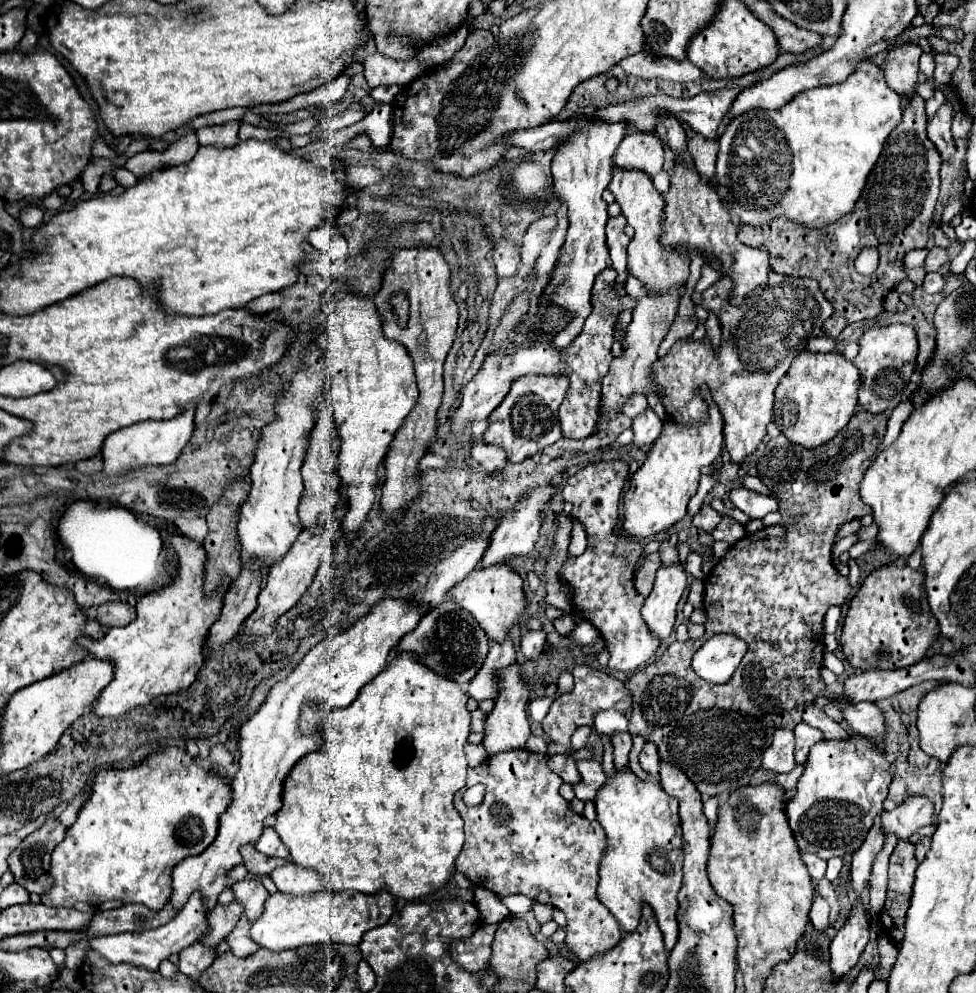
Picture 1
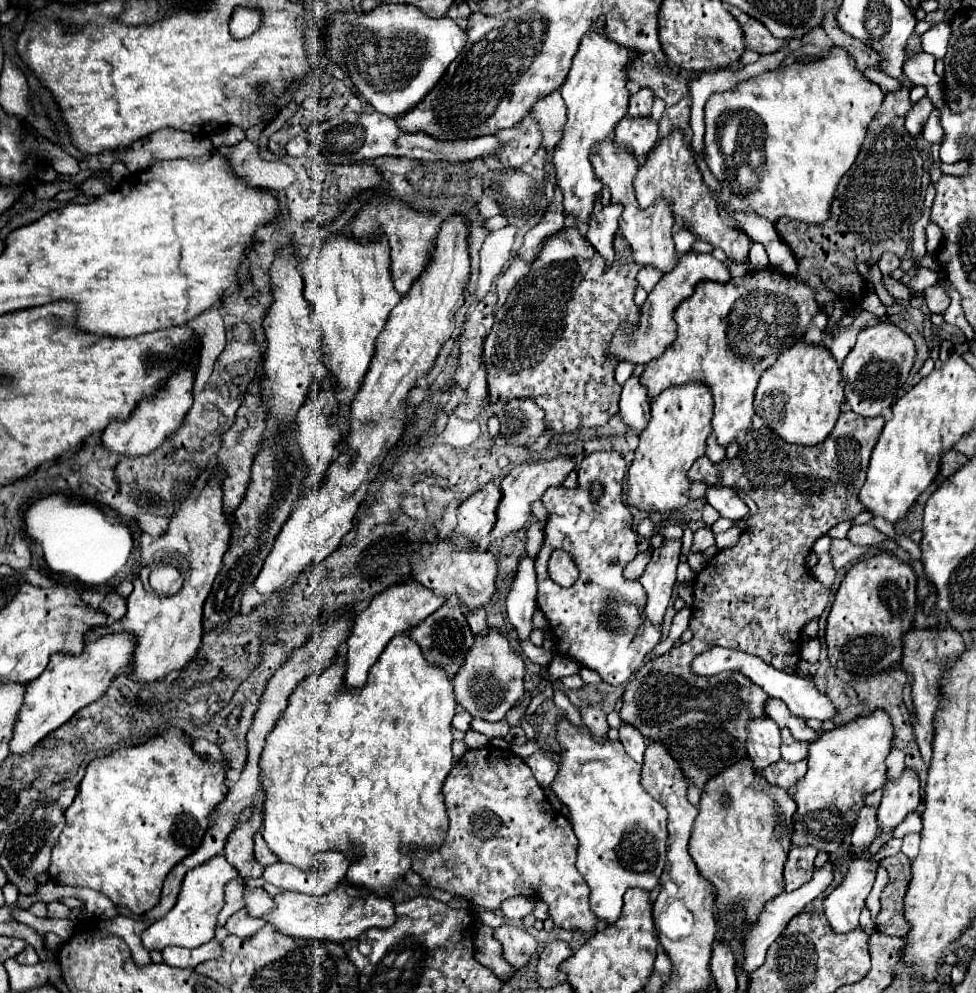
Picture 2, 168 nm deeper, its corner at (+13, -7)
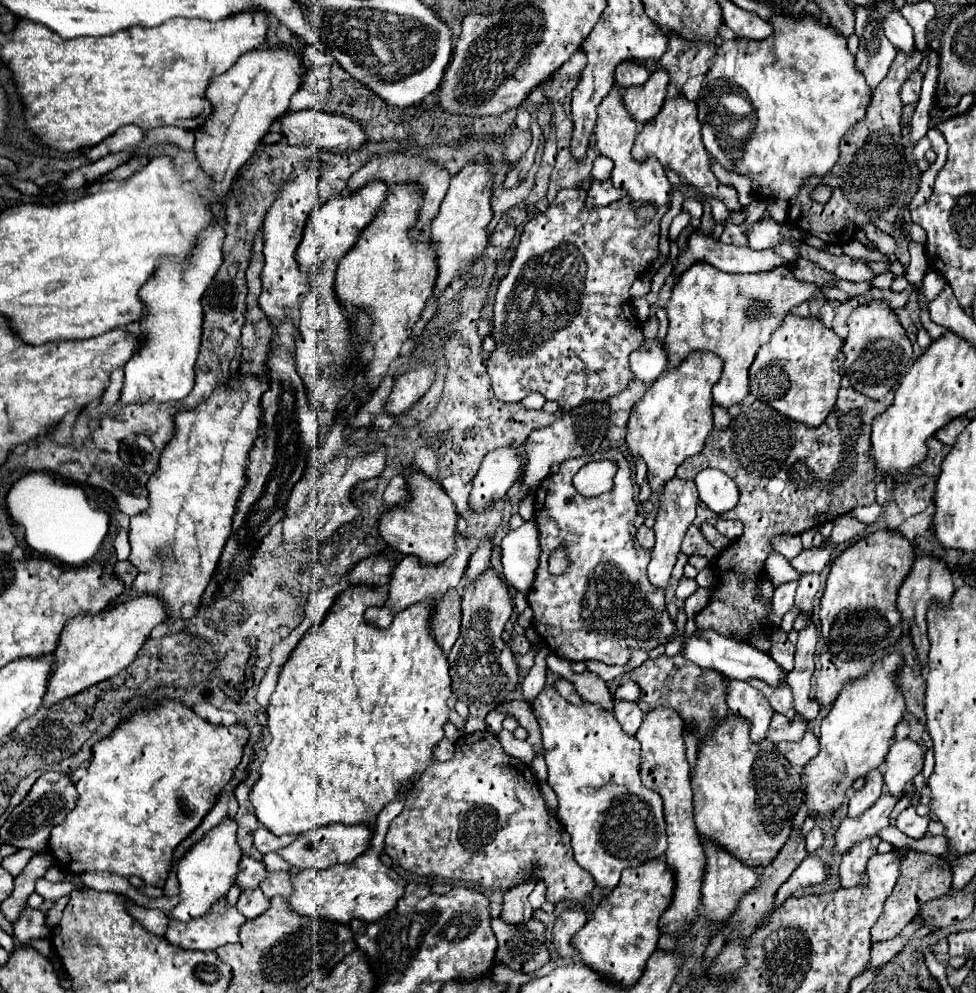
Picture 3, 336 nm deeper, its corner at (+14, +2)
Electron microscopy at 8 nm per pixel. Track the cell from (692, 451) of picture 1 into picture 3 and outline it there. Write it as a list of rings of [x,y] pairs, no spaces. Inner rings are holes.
[[[690,352],[674,370],[666,370],[652,382],[644,396],[634,404],[628,426],[628,452],[642,458],[648,466],[648,482],[652,492],[660,492],[664,482],[674,478],[676,468],[704,448],[712,422],[712,386],[722,374],[722,362],[712,352]]]

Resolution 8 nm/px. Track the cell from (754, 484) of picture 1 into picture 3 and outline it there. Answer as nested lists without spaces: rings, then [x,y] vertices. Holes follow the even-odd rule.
[[[672,478],[664,484],[664,490],[660,494],[660,506],[658,506],[658,514],[656,514],[656,522],[654,522],[654,532],[656,532],[656,544],[652,548],[652,560],[648,564],[648,578],[654,586],[658,588],[666,588],[668,586],[668,578],[672,574],[672,568],[676,564],[676,556],[680,554],[680,544],[682,538],[688,530],[688,526],[692,524],[694,516],[696,516],[696,506],[698,506],[700,498],[698,498],[698,490],[696,484],[690,480],[680,480],[680,478]]]

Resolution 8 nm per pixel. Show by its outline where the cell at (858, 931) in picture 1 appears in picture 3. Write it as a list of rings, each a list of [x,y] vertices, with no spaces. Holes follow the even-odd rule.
[[[878,836],[874,838],[866,838],[862,842],[858,842],[856,846],[852,846],[844,856],[842,856],[842,864],[840,864],[840,880],[842,880],[842,888],[852,888],[858,886],[860,876],[866,870],[866,862],[872,854],[876,854],[876,848],[882,840]]]

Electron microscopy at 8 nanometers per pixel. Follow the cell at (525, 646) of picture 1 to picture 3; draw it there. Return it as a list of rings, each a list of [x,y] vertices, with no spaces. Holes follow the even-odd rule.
[[[526,520],[520,528],[510,530],[500,546],[506,582],[514,590],[528,594],[528,586],[532,586],[530,582],[534,578],[536,562],[540,556],[536,522]]]

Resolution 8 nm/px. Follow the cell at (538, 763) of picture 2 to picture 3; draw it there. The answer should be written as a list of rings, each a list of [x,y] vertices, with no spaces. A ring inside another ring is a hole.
[[[502,730],[502,732],[498,734],[498,738],[500,738],[500,744],[502,744],[502,748],[504,748],[506,754],[522,760],[524,764],[530,764],[530,762],[532,762],[534,750],[532,750],[532,746],[530,746],[528,742],[516,740],[516,738],[512,736],[512,732],[508,732],[508,730]]]

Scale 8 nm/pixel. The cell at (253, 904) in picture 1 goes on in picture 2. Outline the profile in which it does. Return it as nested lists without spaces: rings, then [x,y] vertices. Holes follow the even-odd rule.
[[[245,889],[245,909],[253,917],[261,917],[273,905],[271,895],[265,889]]]

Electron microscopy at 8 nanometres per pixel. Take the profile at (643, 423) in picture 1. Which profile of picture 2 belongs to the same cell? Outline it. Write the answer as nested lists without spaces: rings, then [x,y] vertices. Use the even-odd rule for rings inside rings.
[[[639,377],[627,379],[619,401],[619,415],[627,425],[627,431],[633,435],[641,435],[649,423],[649,411],[649,397],[641,387]]]

